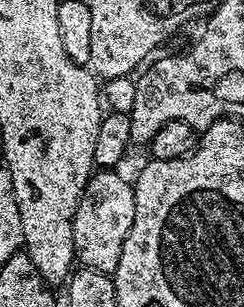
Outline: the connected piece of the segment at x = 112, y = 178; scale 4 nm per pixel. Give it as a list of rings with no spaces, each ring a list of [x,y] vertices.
[[[99,170],[87,181],[87,189],[83,191],[81,202],[77,206],[77,214],[73,218],[73,246],[75,259],[82,267],[92,268],[98,272],[114,274],[117,262],[121,262],[121,248],[125,246],[125,238],[133,226],[135,217],[135,190],[130,179],[118,176],[115,170]]]

